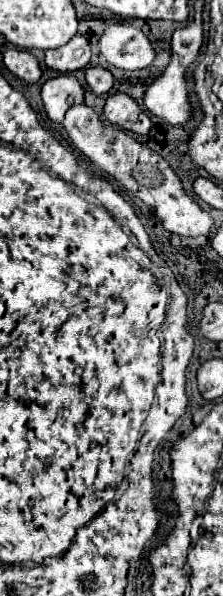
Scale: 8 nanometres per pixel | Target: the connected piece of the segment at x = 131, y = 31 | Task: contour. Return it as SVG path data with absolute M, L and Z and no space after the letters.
M110 25L98 45L108 63L120 69L144 69L150 67L156 57L150 39L132 25Z

